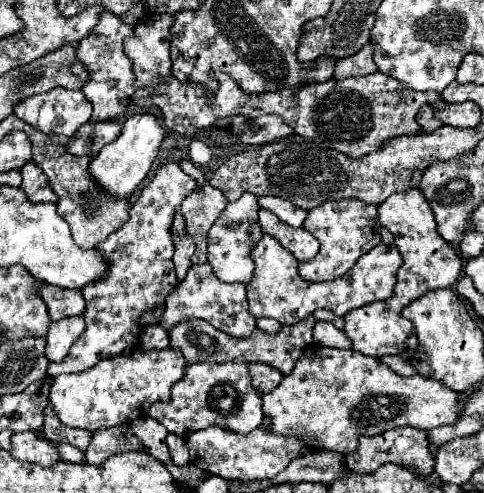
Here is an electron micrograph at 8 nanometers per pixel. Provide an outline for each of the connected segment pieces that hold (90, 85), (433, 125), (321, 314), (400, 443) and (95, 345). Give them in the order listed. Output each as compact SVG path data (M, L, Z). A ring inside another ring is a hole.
M102 13L96 29L82 39L76 47L76 57L88 71L90 79L82 87L84 97L92 104L93 113L90 121L100 123L106 119L116 119L126 111L126 105L130 101L130 95L134 93L134 71L132 71L132 59L124 53L122 41L134 33L134 25L128 25L120 21L120 17L112 13Z
M426 105L424 109L420 109L420 113L416 115L416 121L418 121L418 125L420 125L422 131L434 131L434 129L438 129L438 127L444 125L442 121L438 121L434 117L434 109L430 105Z
M318 309L318 311L314 313L314 317L316 317L316 321L328 321L328 323L336 325L338 329L344 329L342 317L336 317L336 315L334 315L332 311L328 311L328 309Z
M394 427L376 437L360 437L360 445L354 453L346 455L346 467L356 473L374 473L384 463L396 463L418 475L432 475L434 473L434 455L430 451L430 441L426 431L414 427Z
M178 163L162 165L132 205L130 219L116 233L112 233L112 237L96 245L96 251L108 263L108 271L82 289L82 295L86 299L86 329L62 361L48 365L50 377L56 377L60 373L86 371L100 359L114 357L128 345L138 343L138 337L142 333L138 319L156 305L162 305L168 293L178 285L172 263L170 227L176 209L196 187L196 179L188 177L178 167Z

